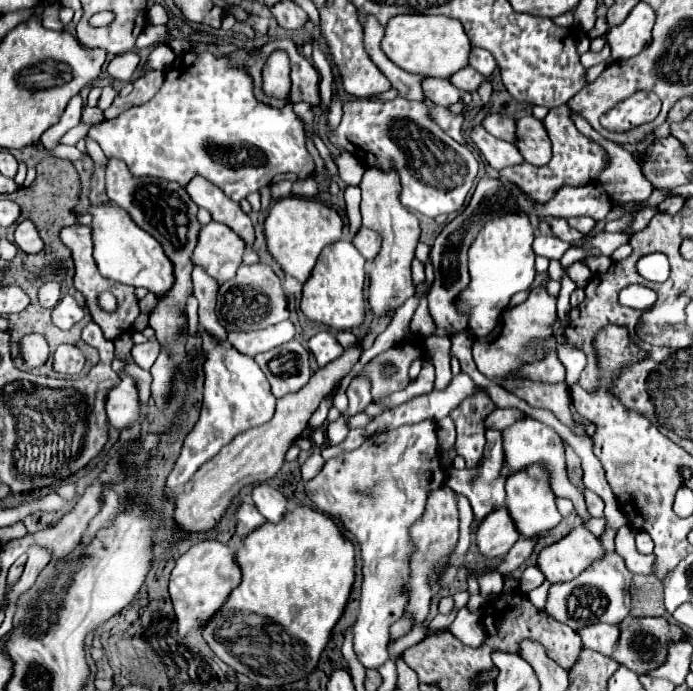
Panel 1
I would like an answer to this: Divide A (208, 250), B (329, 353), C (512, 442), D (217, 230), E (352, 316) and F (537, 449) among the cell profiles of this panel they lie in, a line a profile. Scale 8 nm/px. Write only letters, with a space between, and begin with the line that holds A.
A D
B
C F
E

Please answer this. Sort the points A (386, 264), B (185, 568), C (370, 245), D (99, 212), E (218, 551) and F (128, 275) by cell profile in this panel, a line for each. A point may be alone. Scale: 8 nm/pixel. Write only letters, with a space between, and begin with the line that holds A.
A
B E
C
D F

